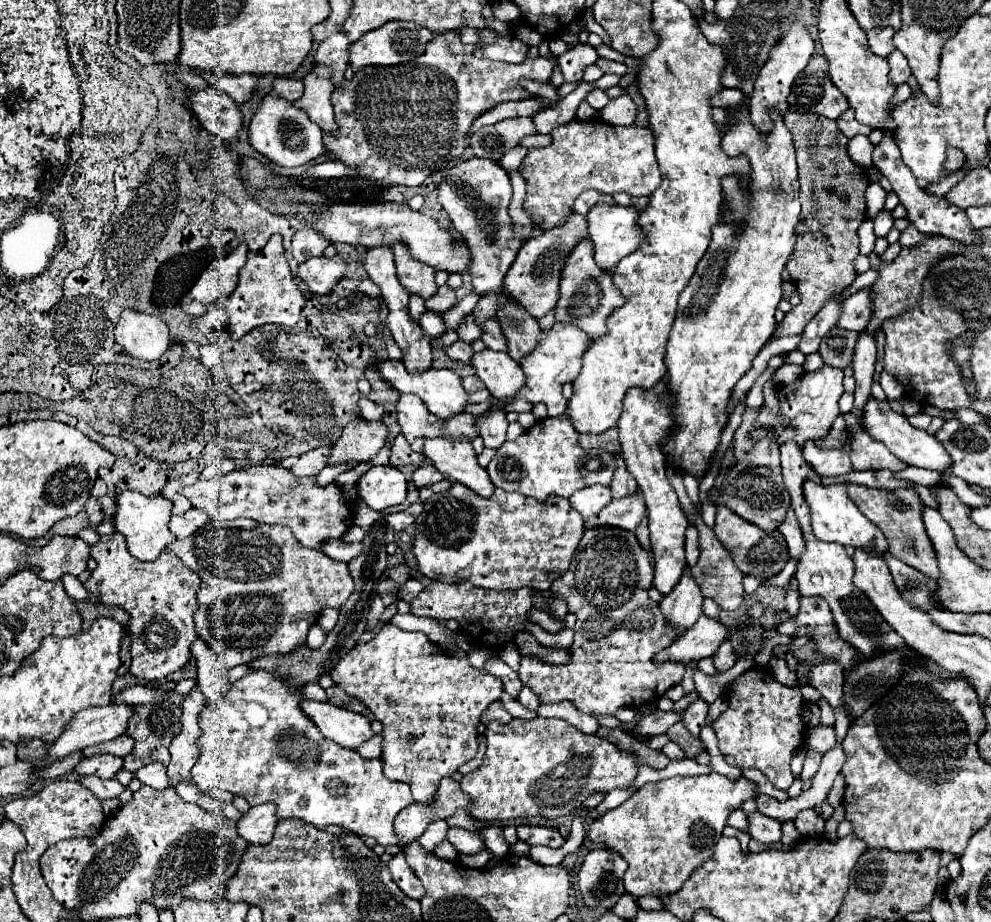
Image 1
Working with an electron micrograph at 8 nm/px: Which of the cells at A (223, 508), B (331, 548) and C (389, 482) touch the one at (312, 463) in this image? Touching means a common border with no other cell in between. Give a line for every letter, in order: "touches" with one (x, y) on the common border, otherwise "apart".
A: touches (301, 476)
B: apart
C: apart

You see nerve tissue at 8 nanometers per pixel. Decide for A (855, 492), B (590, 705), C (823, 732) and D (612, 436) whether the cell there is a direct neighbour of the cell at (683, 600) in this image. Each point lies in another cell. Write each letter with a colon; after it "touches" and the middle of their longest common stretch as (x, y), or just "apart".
A: apart
B: touches (668, 620)
C: apart
D: apart

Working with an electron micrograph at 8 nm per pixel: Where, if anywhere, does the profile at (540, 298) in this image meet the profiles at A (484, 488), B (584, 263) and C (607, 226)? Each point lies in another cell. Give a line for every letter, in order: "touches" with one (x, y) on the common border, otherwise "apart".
A: apart
B: touches (563, 269)
C: touches (587, 226)

